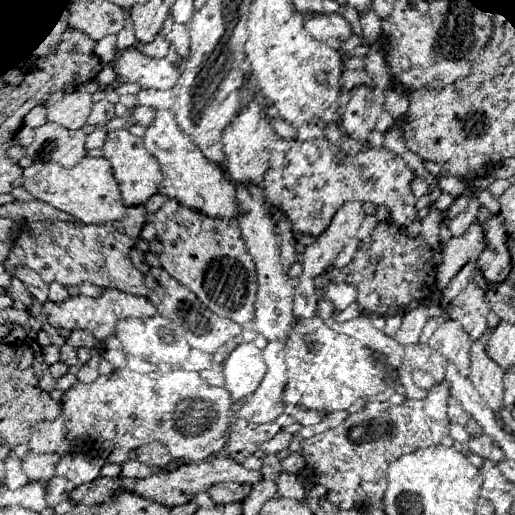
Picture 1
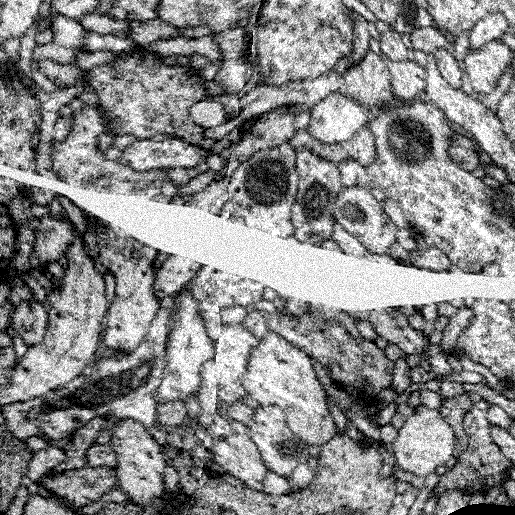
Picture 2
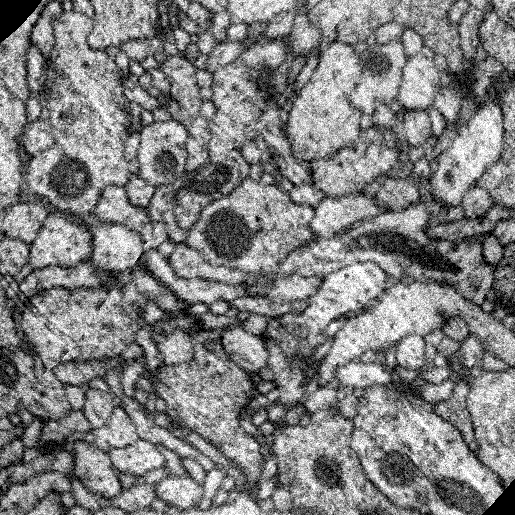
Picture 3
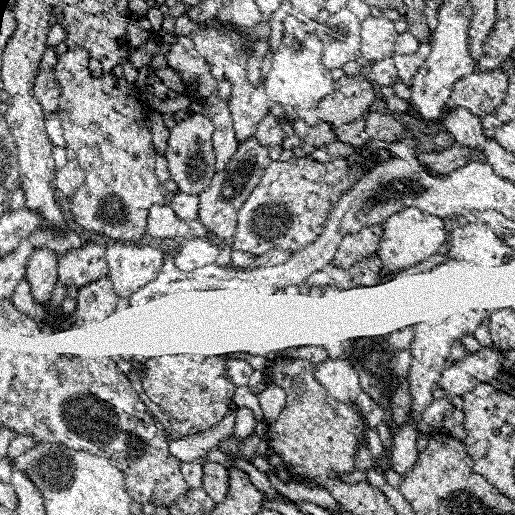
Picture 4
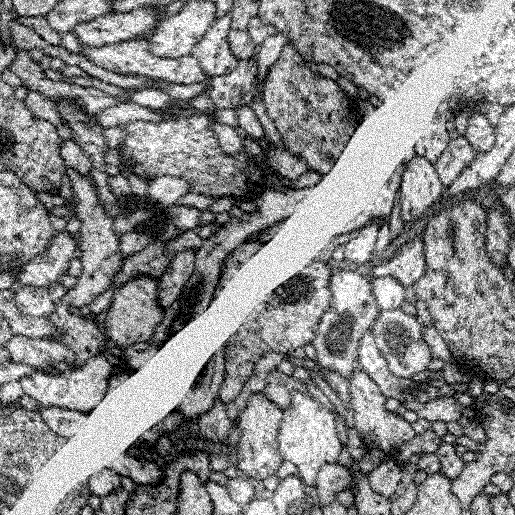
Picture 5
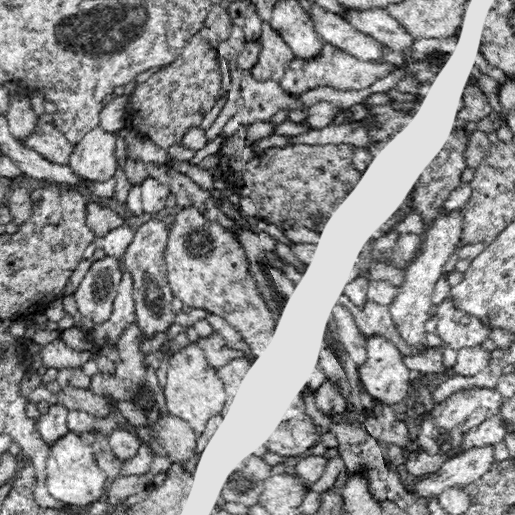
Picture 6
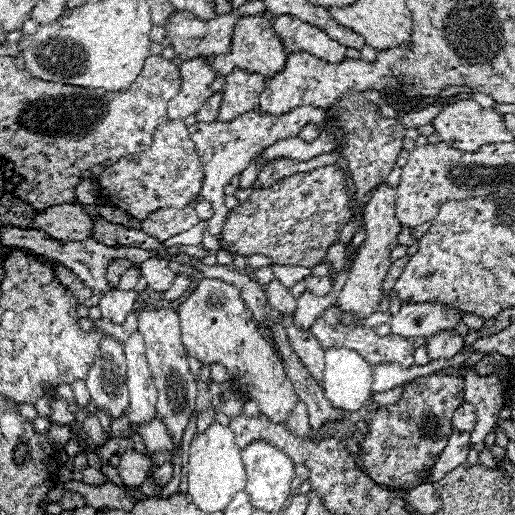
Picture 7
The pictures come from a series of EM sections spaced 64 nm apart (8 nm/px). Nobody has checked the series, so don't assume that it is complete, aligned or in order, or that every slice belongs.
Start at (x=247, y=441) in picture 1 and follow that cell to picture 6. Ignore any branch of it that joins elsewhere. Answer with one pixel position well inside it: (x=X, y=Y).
(x=48, y=141)

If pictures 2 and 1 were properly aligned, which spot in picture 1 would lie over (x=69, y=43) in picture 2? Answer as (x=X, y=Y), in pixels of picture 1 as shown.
(x=465, y=237)

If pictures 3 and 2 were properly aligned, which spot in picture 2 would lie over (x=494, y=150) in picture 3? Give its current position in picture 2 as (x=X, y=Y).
(x=125, y=491)

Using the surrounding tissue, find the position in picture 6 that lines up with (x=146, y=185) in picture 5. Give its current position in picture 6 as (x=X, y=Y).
(x=380, y=237)

